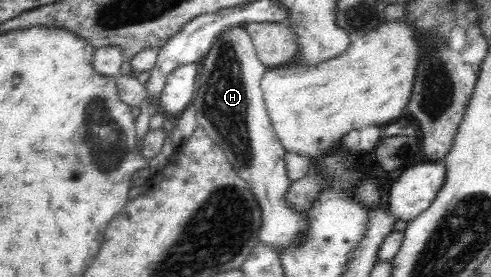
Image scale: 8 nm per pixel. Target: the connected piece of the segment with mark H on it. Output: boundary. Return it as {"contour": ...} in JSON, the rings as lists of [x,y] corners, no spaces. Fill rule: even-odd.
{"contour":[[[242,25],[219,34],[203,62],[197,80],[197,95],[191,102],[197,109],[198,126],[203,127],[215,144],[223,149],[231,166],[249,184],[262,212],[259,240],[279,251],[289,242],[299,240],[299,236],[303,238],[301,234],[307,230],[307,221],[283,201],[283,194],[290,183],[283,161],[285,149],[270,121],[259,86],[263,72],[269,68],[257,59],[251,37]]]}

